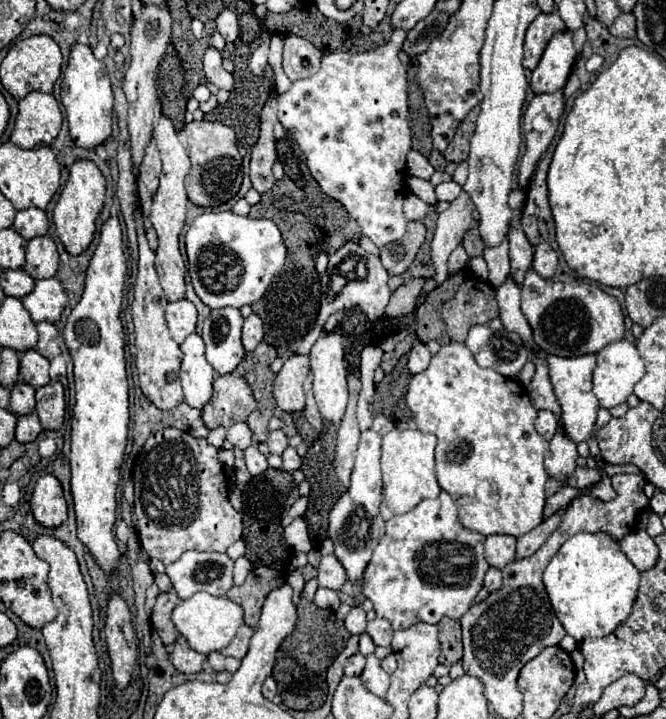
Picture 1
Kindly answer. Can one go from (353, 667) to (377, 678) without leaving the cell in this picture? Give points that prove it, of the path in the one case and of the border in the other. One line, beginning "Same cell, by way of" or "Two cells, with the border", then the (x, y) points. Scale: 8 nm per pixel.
Two cells, with the border (359, 677), (363, 673), (363, 670), (365, 669), (366, 657)

